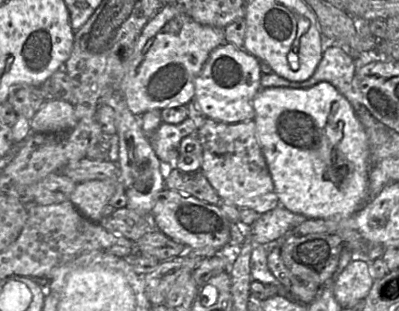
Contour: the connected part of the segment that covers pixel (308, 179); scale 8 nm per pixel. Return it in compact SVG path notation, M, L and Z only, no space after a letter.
M324 81L324 82L319 82L318 84L310 88L304 88L304 89L293 89L293 88L286 88L286 87L261 88L256 94L255 98L253 99L252 106L255 112L254 123L256 127L257 140L259 142L259 146L261 148L263 157L265 159L266 166L272 178L274 190L278 197L279 205L282 205L285 209L289 210L292 213L301 214L307 217L308 219L334 220L338 224L338 231L336 234L331 234L331 235L337 235L342 242L343 248L349 250L352 254L365 254L368 242L361 236L359 232L354 230L354 214L357 211L359 211L368 201L369 172L371 169L371 151L370 151L370 145L369 145L369 138L367 136L366 130L364 126L362 125L362 123L360 122L360 120L358 119L357 115L355 114L355 111L352 105L349 103L349 101L332 84Z

